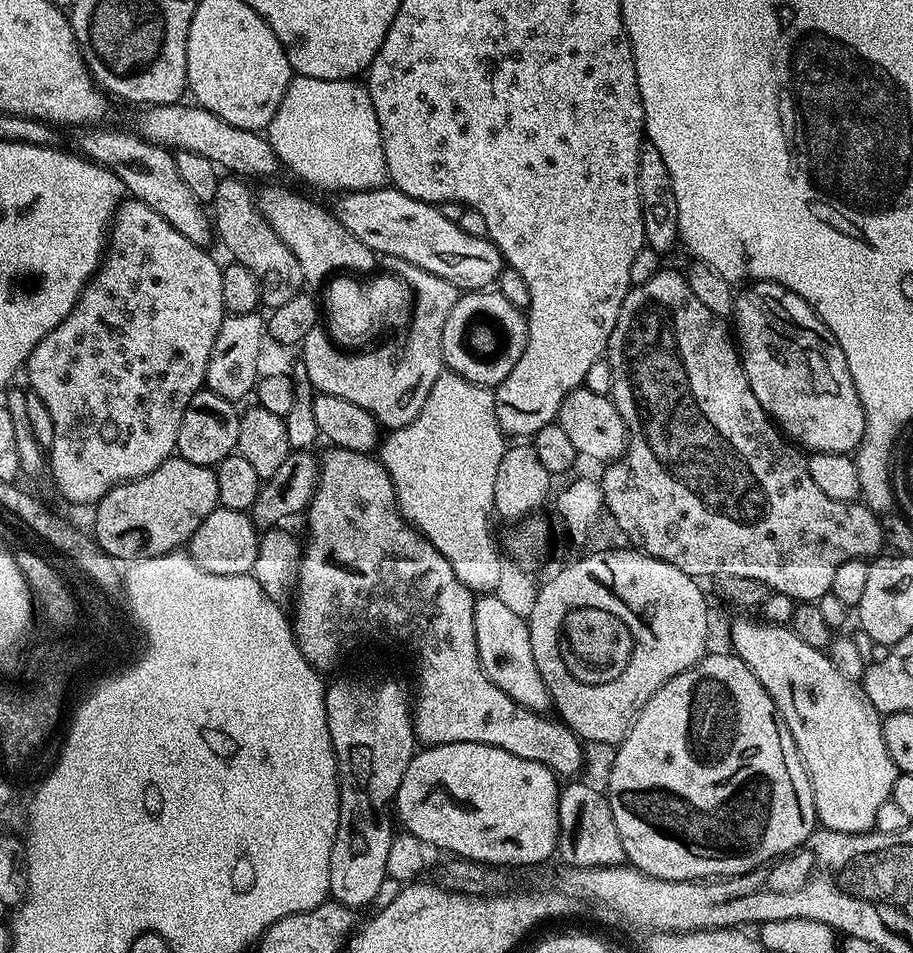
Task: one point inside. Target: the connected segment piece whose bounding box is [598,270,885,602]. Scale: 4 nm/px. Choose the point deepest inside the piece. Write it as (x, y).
(709, 483)

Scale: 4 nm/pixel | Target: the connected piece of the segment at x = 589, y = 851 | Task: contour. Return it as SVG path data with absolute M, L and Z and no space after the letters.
M568 782L561 787L560 797L558 798L558 842L556 847L558 849L559 859L564 859L565 865L573 868L619 868L625 863L626 857L622 850L622 838L618 838L618 825L614 823L614 813L610 810L610 802L607 795L603 791L600 792L596 788L591 788L588 784L572 784L576 782Z

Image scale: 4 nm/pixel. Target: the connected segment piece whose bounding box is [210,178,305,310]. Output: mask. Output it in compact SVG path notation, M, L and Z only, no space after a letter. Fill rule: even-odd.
M240 178L221 179L216 196L210 205L214 217L214 232L226 247L232 251L231 259L237 264L246 266L254 278L258 278L260 287L260 303L265 309L271 310L282 306L282 302L290 302L305 287L302 266L298 266L298 258L274 234L270 222L261 214L254 192L247 188ZM232 179L232 180L228 180Z

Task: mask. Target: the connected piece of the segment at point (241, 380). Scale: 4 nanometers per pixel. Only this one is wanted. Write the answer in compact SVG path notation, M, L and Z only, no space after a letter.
M259 311L250 314L225 315L222 326L218 326L218 338L214 338L214 350L210 350L210 362L206 366L206 378L204 383L207 391L218 394L222 398L233 402L240 402L244 395L255 389L258 377L261 375L260 351L266 345L266 320Z

